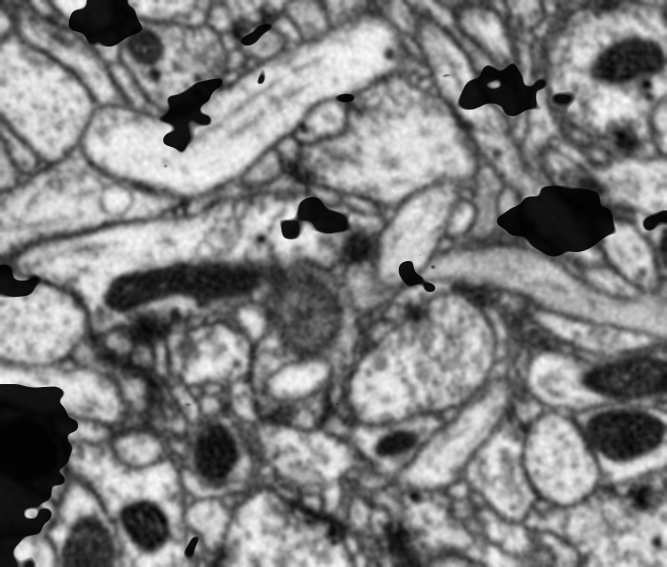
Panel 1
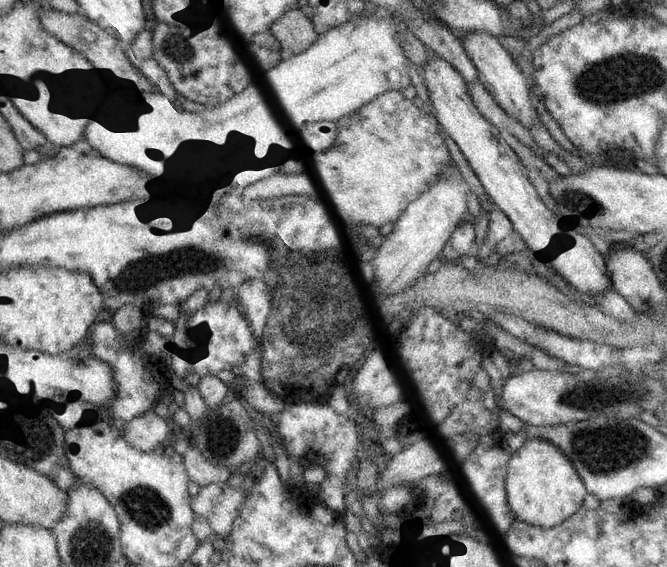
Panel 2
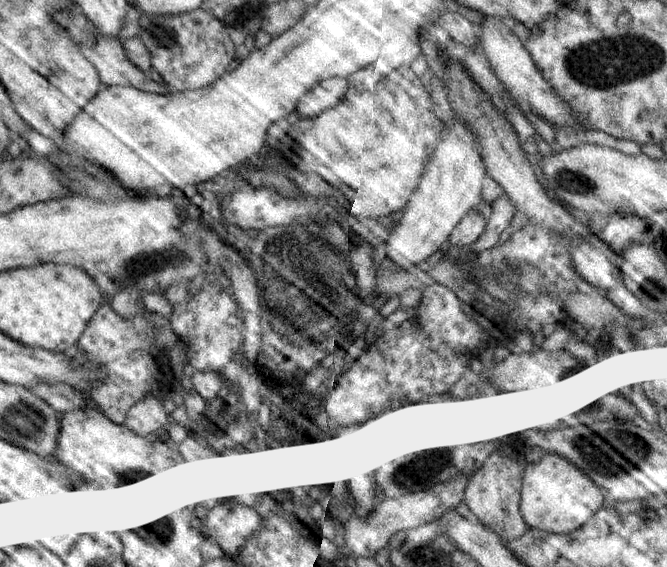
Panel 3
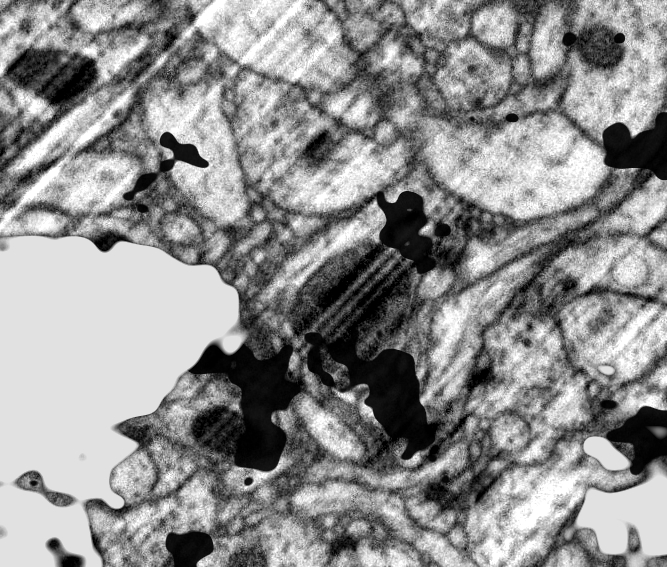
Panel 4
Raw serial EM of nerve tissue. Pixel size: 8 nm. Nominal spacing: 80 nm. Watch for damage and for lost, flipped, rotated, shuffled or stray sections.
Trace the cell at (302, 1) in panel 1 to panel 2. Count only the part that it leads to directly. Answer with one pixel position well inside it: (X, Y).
(295, 32)

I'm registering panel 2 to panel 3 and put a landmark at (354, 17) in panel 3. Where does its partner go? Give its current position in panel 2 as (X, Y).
(344, 62)

